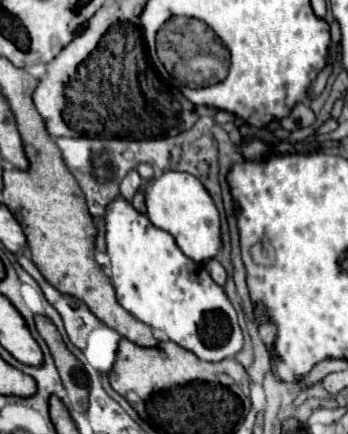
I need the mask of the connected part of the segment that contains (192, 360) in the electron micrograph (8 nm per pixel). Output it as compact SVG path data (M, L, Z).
M121 340L117 350L117 362L109 374L109 382L117 394L127 396L129 392L135 392L143 402L149 402L149 398L159 390L211 378L215 378L215 375L207 370L207 362L199 360L195 354L173 342L161 342L157 348L141 348L129 340Z

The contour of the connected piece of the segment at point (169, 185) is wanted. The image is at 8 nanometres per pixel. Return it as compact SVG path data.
M165 172L159 178L147 182L145 196L149 220L157 228L169 232L185 256L189 256L197 264L207 264L221 252L223 242L221 242L219 212L209 192L195 176L187 172Z

